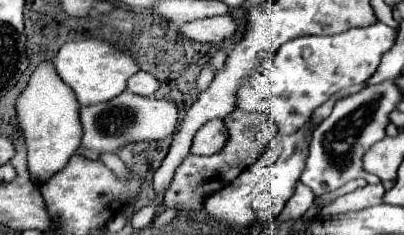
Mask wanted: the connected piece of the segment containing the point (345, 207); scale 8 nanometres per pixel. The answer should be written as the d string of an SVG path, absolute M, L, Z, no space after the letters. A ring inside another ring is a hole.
M383 183L367 185L367 187L363 187L363 189L357 189L357 191L353 191L353 193L347 193L347 195L343 195L343 197L335 199L331 205L323 207L317 217L321 219L321 217L329 217L329 215L333 215L333 213L349 213L349 211L353 211L353 209L373 207L373 205L381 203L383 195L385 195Z

